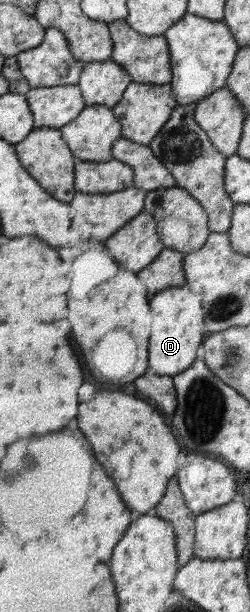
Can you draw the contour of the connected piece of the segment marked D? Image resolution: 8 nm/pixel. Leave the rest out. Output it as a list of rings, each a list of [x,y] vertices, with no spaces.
[[[186,284],[168,287],[150,298],[150,312],[152,320],[148,338],[148,368],[152,368],[152,372],[158,376],[174,376],[194,362],[206,335],[200,295],[190,292]]]

